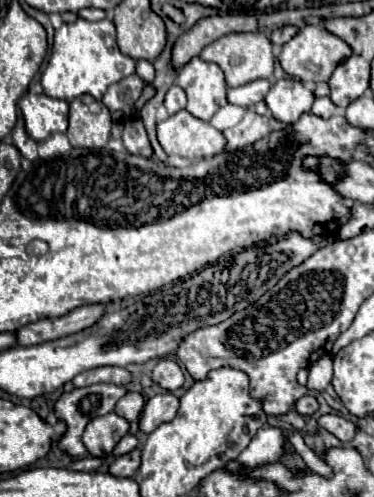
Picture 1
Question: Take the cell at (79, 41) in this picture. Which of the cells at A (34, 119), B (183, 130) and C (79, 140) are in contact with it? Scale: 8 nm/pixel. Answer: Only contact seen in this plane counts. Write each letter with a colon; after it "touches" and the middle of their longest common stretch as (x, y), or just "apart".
A: touches (56, 97)
B: apart
C: touches (81, 95)

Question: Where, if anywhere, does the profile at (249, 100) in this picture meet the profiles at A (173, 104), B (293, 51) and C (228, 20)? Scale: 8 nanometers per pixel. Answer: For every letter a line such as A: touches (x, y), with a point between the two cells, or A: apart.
A: apart
B: apart
C: apart

